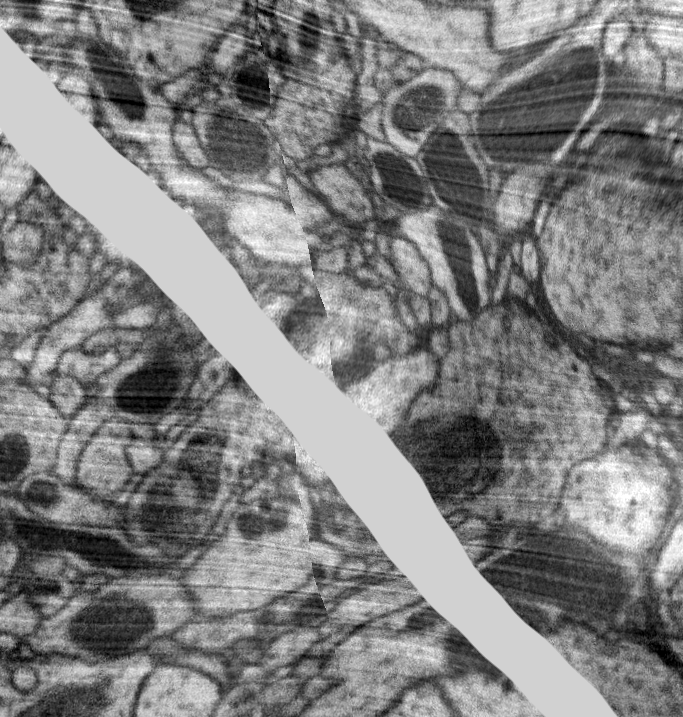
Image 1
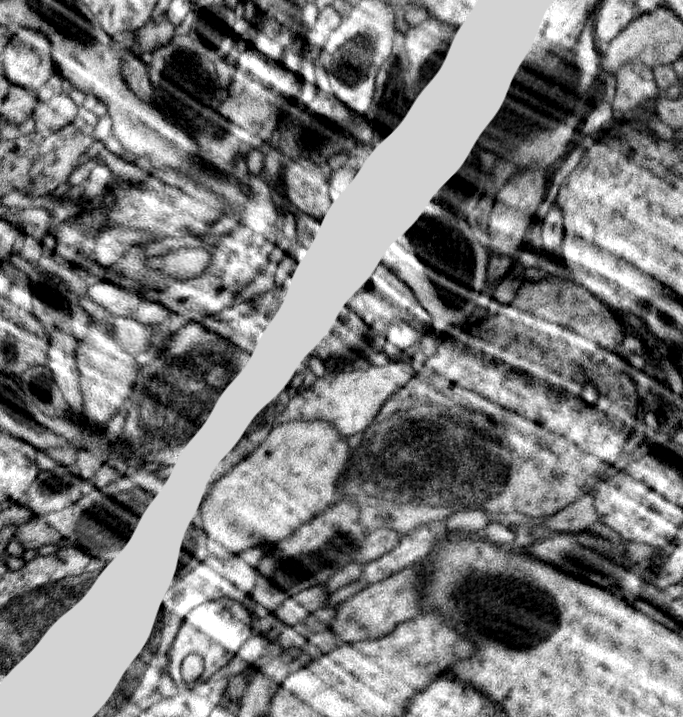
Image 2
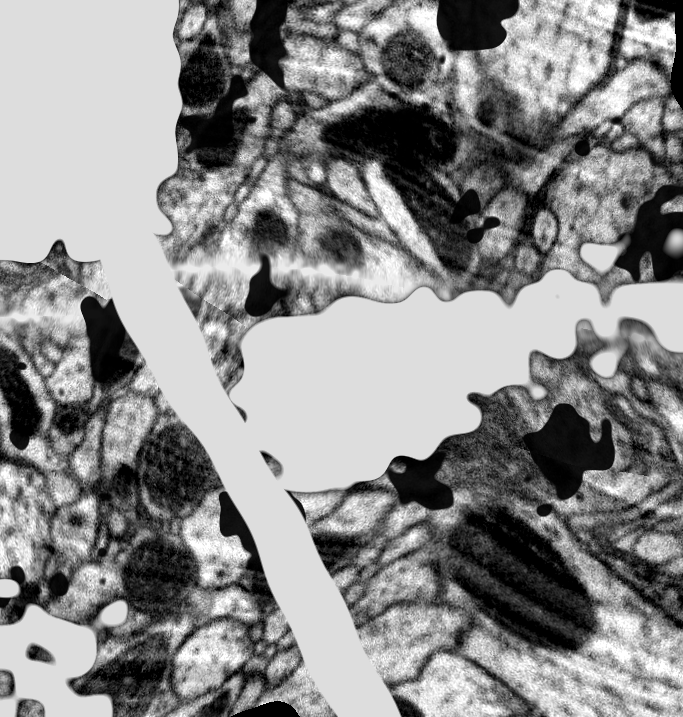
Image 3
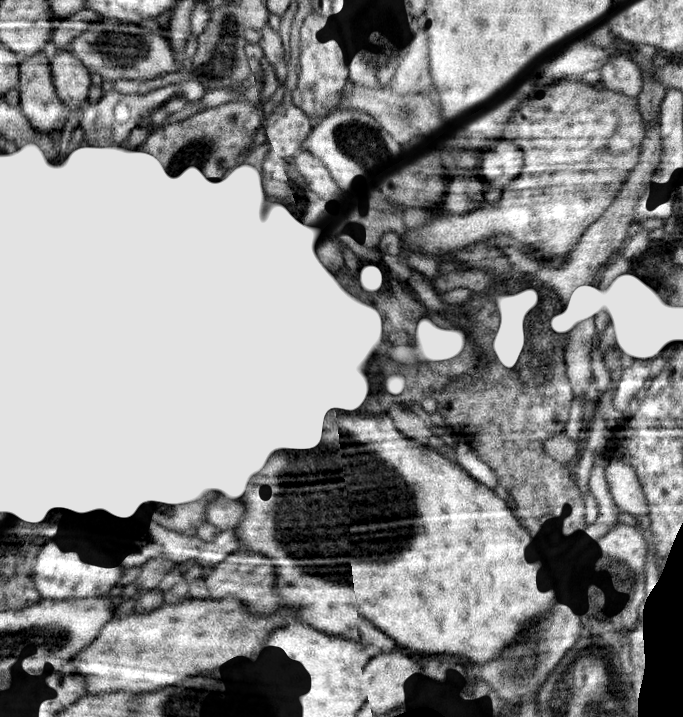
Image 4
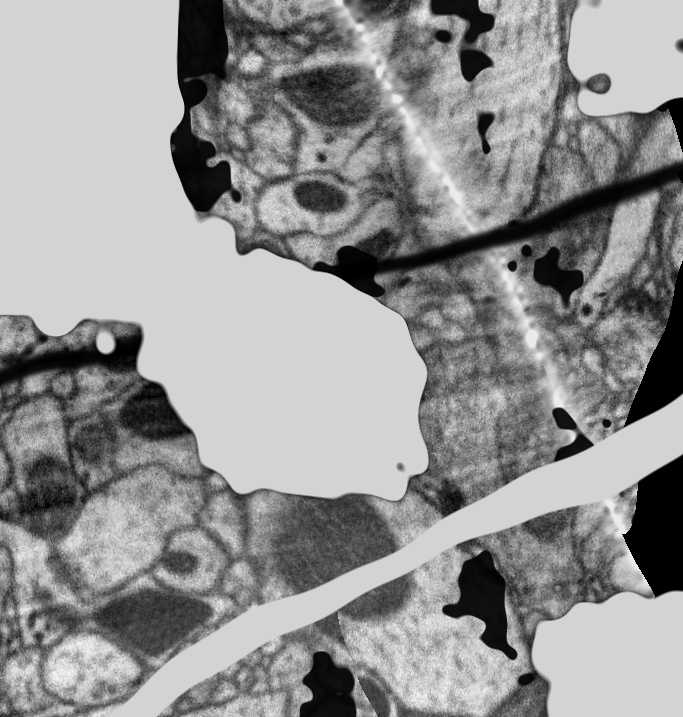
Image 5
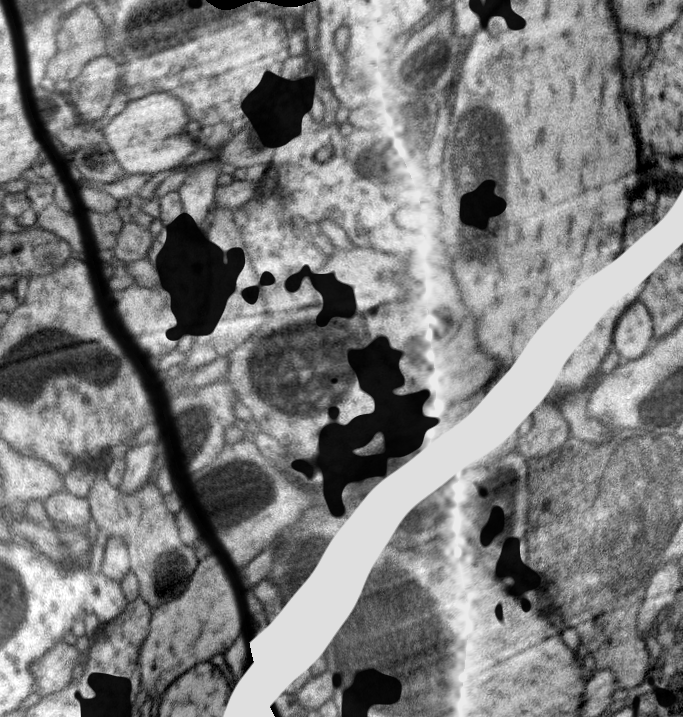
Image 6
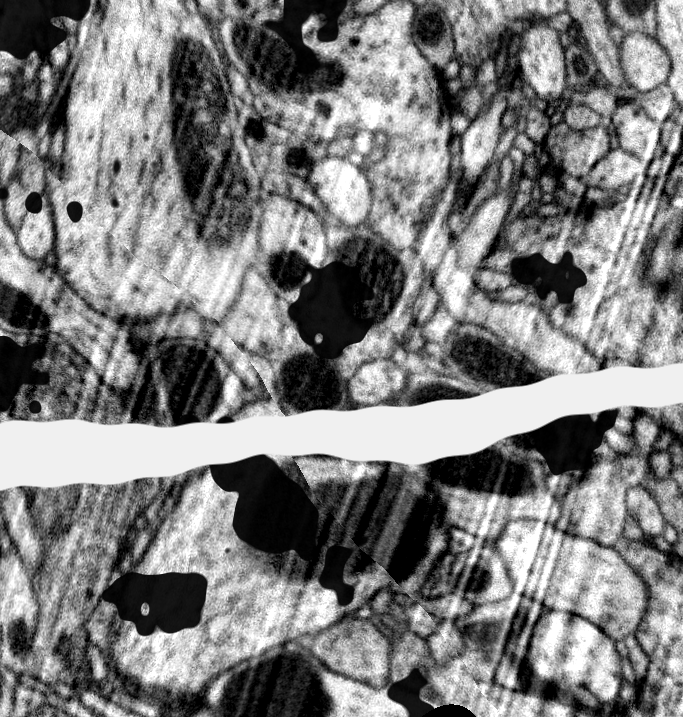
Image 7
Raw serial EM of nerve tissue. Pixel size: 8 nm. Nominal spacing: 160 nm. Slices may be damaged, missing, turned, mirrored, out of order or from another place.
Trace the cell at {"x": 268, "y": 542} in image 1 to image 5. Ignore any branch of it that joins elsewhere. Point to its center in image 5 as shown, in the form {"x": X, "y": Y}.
{"x": 122, "y": 531}

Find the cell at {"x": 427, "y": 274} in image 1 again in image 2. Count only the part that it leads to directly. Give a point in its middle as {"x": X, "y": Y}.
{"x": 389, "y": 300}

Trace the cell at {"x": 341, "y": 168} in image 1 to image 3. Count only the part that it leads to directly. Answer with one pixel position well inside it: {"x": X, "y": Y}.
{"x": 350, "y": 189}

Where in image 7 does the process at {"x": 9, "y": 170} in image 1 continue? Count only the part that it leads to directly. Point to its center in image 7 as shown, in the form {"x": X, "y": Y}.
{"x": 644, "y": 67}

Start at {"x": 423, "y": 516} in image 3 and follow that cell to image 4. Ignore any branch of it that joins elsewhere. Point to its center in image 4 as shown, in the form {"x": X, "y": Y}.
{"x": 225, "y": 515}

